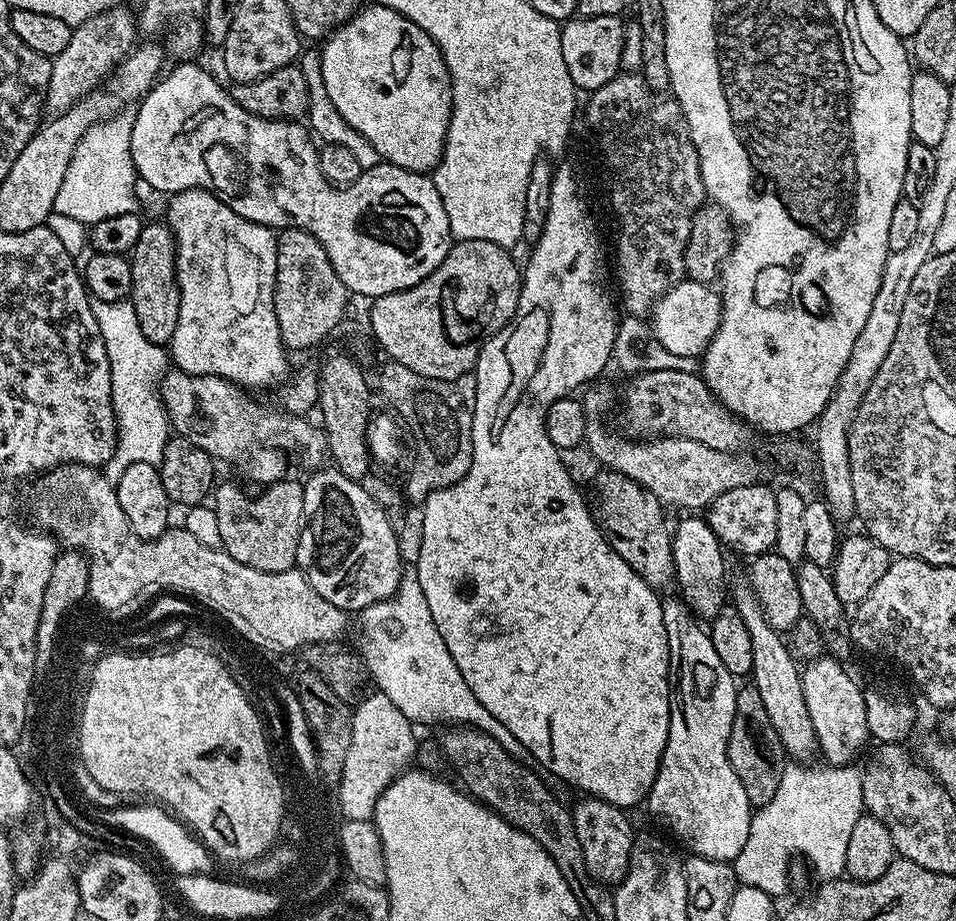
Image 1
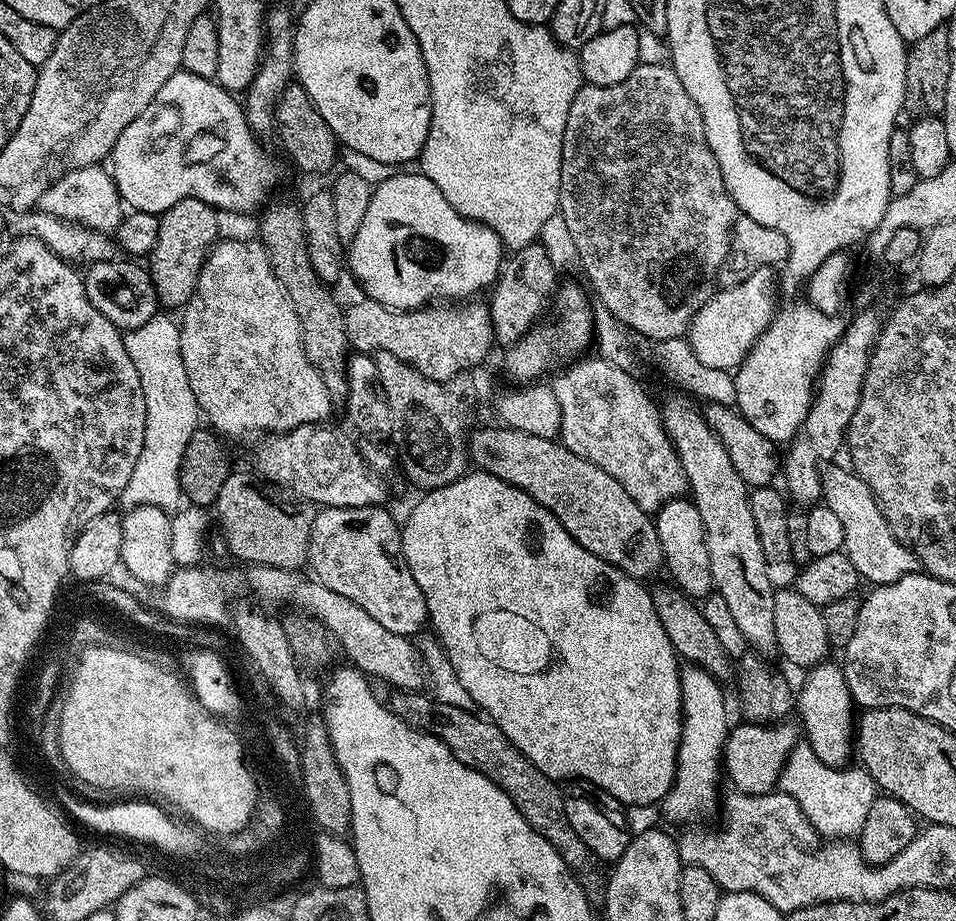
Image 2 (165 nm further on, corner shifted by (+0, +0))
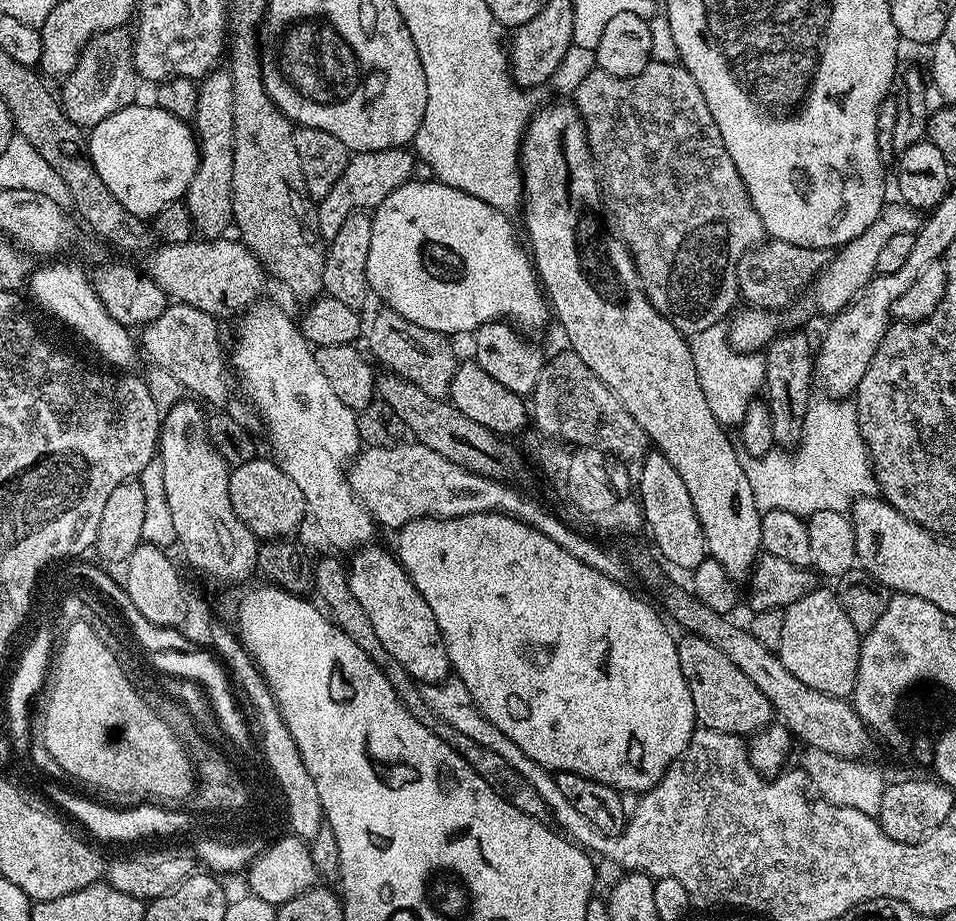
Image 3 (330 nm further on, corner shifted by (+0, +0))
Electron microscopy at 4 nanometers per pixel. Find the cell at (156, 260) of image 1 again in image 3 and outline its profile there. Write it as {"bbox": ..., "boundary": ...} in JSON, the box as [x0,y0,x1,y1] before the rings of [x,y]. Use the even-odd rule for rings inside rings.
{"bbox":[183,67,234,238],"boundary":[[[217,67],[199,81],[194,131],[200,146],[200,161],[183,201],[188,205],[195,231],[204,238],[220,238],[233,223],[234,114],[232,74],[227,67]]]}

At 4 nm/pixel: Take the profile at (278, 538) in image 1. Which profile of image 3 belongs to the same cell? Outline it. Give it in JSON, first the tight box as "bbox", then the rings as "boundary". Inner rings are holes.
{"bbox":[229,458,306,541],"boundary":[[[257,458],[237,464],[229,471],[230,506],[234,506],[234,514],[261,541],[278,540],[291,537],[292,531],[306,520],[306,509],[302,490],[286,478],[284,471],[271,459]]]}

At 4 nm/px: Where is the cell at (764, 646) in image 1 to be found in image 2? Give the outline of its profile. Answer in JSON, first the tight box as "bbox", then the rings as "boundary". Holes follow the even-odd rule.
{"bbox":[662,400,777,654],"boundary":[[[668,400],[662,404],[662,415],[664,428],[673,446],[676,447],[678,458],[688,479],[690,499],[696,505],[698,514],[702,514],[702,526],[706,530],[706,546],[710,550],[710,574],[715,591],[726,601],[735,619],[735,625],[742,630],[747,647],[761,654],[775,653],[777,647],[774,634],[774,598],[777,589],[772,588],[772,576],[768,573],[770,565],[764,558],[758,526],[754,522],[749,485],[745,484],[738,470],[734,470],[734,462],[730,462],[726,446],[698,408],[687,408],[680,400]]]}

